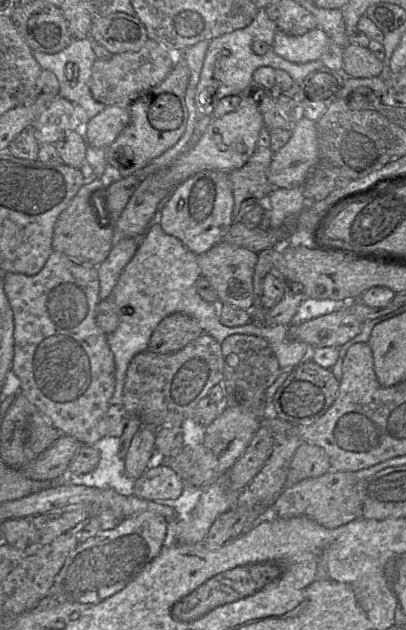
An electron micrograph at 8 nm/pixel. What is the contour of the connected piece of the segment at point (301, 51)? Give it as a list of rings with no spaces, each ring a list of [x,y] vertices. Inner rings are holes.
[[[319,28],[303,35],[290,35],[278,29],[271,49],[290,62],[307,63],[320,59],[329,42],[328,35]]]

